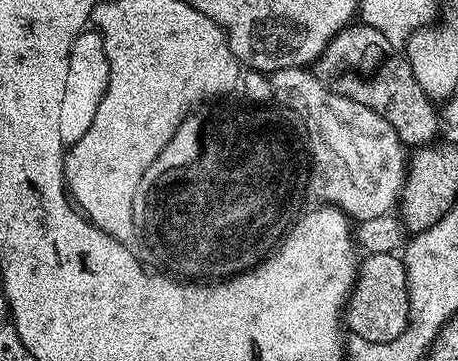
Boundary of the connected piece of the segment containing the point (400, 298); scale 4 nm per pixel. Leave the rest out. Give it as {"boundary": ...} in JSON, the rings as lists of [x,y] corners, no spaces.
{"boundary":[[[392,253],[370,254],[362,258],[355,287],[347,299],[345,325],[354,336],[373,343],[385,343],[407,329],[410,303],[407,301],[407,269],[402,256]]]}

